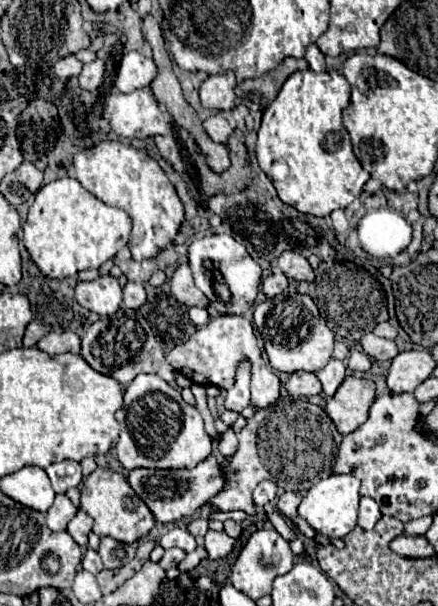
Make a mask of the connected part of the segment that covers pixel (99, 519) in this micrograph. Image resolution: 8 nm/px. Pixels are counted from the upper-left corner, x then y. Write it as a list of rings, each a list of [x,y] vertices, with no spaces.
[[[97,468],[95,472],[91,472],[81,482],[79,490],[81,490],[81,510],[85,510],[95,520],[93,532],[97,536],[109,536],[119,542],[131,544],[147,536],[149,530],[155,526],[151,510],[143,504],[143,500],[139,500],[139,496],[133,492],[125,476],[111,468]]]

